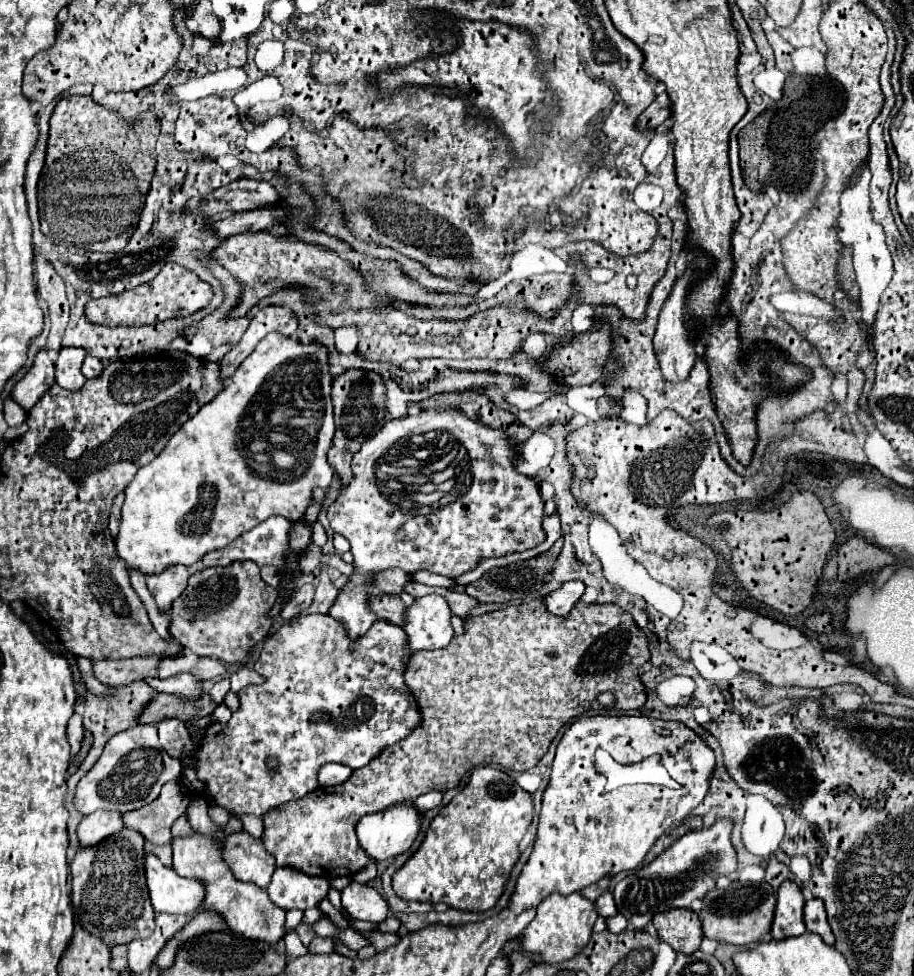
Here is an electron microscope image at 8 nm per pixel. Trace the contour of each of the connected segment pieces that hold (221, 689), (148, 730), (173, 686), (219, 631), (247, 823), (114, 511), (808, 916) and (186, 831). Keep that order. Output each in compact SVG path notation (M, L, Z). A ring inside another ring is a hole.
M226 678L212 684L210 689L208 690L208 693L210 694L211 698L213 698L213 701L217 705L220 705L221 703L223 703L228 691L230 691L230 681L228 678Z
M133 726L115 734L107 742L97 764L79 780L73 796L73 806L83 816L93 814L95 810L115 810L125 814L151 804L159 796L163 784L177 778L179 764L161 748L155 726Z
M177 674L167 680L145 678L145 684L149 684L151 688L163 694L177 694L177 696L187 696L187 698L197 698L201 694L201 684L191 674Z
M249 560L231 566L205 568L189 578L189 586L173 602L169 634L197 656L217 658L227 664L243 664L247 652L267 638L271 620L265 614L275 600L277 590L261 580L259 566Z
M241 816L241 820L243 820L243 828L245 828L251 836L257 836L257 838L263 836L265 824L263 824L261 818L255 818L255 816Z
M119 492L113 500L113 504L111 504L111 514L109 514L109 532L111 532L111 536L117 536L117 522L119 522L119 516L121 516L123 500L125 500L125 494Z
M815 898L815 900L809 900L805 902L805 910L803 910L803 920L805 920L805 926L809 932L815 932L823 938L825 944L833 946L835 942L835 936L829 928L829 922L827 922L827 914L825 914L825 906L823 906L823 900Z
M187 813L183 814L183 816L180 816L173 824L171 828L171 832L173 834L173 837L176 836L190 836L193 834L193 829L189 825Z

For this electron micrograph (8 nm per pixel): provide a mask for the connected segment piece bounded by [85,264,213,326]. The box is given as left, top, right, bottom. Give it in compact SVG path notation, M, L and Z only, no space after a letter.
M165 264L165 268L155 276L153 282L137 286L135 290L127 290L115 296L91 300L85 306L85 314L91 322L97 324L107 324L107 326L143 326L143 324L155 324L163 322L167 318L177 318L177 316L189 316L195 310L203 308L211 300L211 288L209 284L201 282L193 272L181 268L179 264Z

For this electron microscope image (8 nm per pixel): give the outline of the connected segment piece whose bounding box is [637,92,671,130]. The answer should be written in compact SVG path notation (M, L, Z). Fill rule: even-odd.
M667 92L659 94L651 104L649 108L639 116L637 120L637 126L643 130L643 128L657 128L663 120L667 120L671 116L671 100L667 96Z

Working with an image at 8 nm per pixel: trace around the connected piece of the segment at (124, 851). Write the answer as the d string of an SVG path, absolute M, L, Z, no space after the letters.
M123 828L93 848L81 848L71 862L71 904L77 920L85 932L99 936L109 948L147 938L155 928L145 888L143 844L137 832Z

